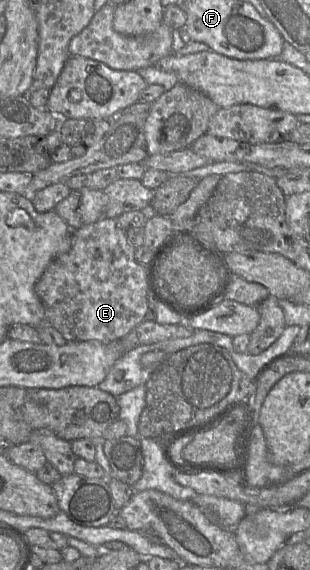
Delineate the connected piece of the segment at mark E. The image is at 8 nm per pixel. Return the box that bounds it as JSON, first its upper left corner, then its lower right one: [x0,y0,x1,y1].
[35,216,148,343]

